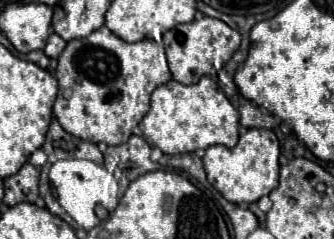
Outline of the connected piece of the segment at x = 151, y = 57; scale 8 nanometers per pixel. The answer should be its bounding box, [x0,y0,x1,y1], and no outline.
[53,26,171,146]

